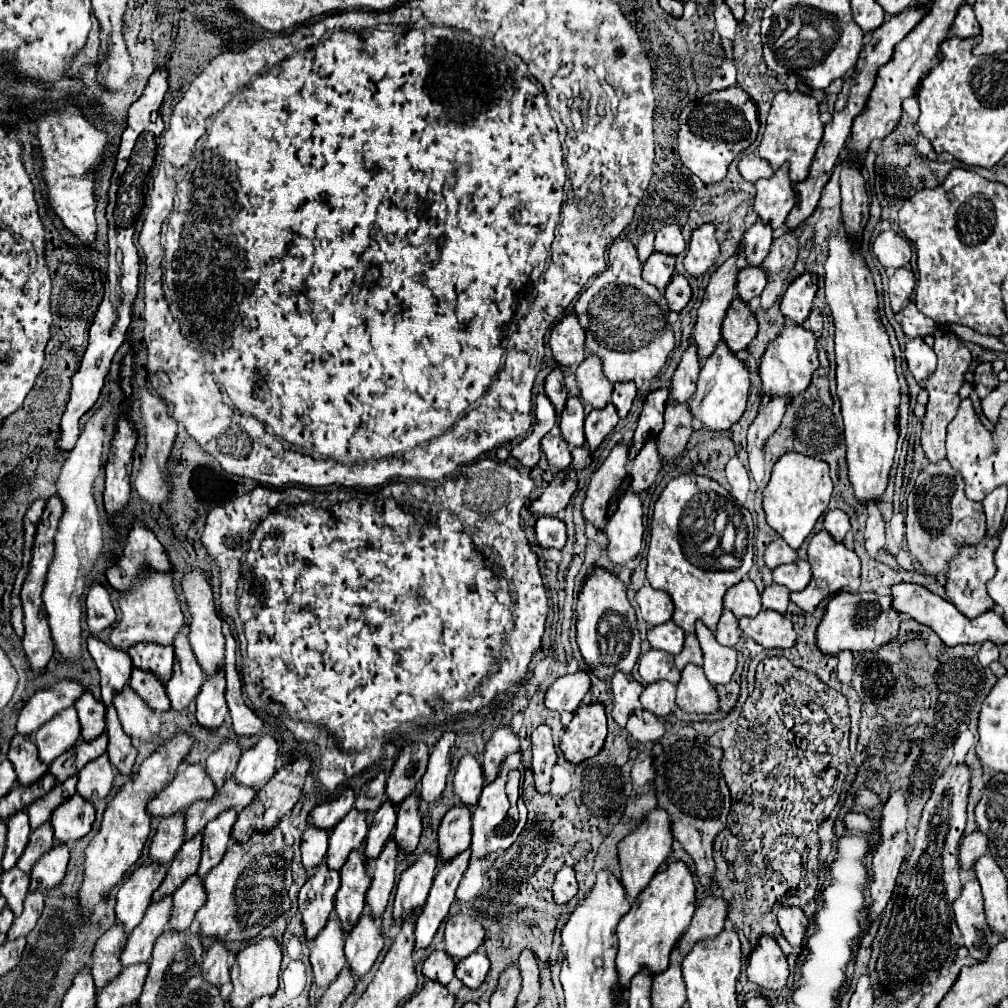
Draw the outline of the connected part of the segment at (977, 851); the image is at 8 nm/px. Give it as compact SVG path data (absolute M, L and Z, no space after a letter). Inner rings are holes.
M975 830L973 834L965 836L959 846L959 868L973 868L975 860L979 860L987 850L987 836Z

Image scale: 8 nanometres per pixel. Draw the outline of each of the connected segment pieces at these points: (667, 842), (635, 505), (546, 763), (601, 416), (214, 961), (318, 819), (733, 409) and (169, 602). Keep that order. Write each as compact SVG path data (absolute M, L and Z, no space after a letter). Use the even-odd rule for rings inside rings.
M655 808L645 816L641 826L627 834L619 842L619 862L621 862L621 884L627 890L627 896L631 902L637 902L637 896L641 890L649 884L651 876L659 870L659 866L669 858L671 854L671 828L669 828L669 816L661 808Z
M625 492L619 500L615 514L607 522L609 534L609 558L617 564L625 564L635 558L643 546L645 524L643 524L643 506L637 492Z
M541 724L531 734L531 746L533 746L533 774L535 774L535 788L541 794L549 792L551 784L551 770L557 764L557 752L553 746L551 728Z
M611 402L603 410L591 410L591 414L585 418L585 438L591 452L597 450L597 446L617 426L617 422L619 422L619 416Z
M213 942L211 948L205 954L205 960L201 964L201 976L203 980L207 980L209 984L221 988L223 984L229 982L229 952L221 942Z
M345 790L337 800L313 808L313 812L311 812L311 822L313 822L315 828L329 832L329 830L333 830L333 828L343 820L343 816L349 814L349 810L351 810L353 806L355 806L353 790Z
M721 340L711 356L703 360L699 382L697 382L697 392L695 398L691 398L691 412L697 420L701 420L703 428L709 430L727 430L731 428L745 412L747 404L747 394L749 394L749 370L745 362L737 358L735 352L727 348Z
M147 574L145 578L137 582L137 588L123 594L119 606L123 612L123 620L117 622L117 626L113 628L109 642L113 648L123 652L129 652L129 648L133 648L139 642L155 642L161 646L173 646L175 636L185 626L185 616L179 608L179 600L173 590L171 574Z

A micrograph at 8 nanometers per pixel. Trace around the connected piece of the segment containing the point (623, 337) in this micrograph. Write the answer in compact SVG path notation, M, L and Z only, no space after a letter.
M615 240L609 248L607 270L601 272L591 286L579 296L575 314L585 328L585 348L603 362L603 374L609 382L651 380L659 374L673 350L673 330L667 324L667 300L651 284L641 278L643 264L629 240Z

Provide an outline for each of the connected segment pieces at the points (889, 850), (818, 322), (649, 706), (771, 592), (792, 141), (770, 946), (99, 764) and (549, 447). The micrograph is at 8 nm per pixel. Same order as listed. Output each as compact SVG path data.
M899 832L893 838L881 842L881 846L877 848L873 856L873 870L871 870L871 882L869 882L871 906L869 906L867 922L883 914L883 908L889 902L899 876L899 868L907 854L907 842L909 842L907 832Z
M813 308L811 310L811 314L809 314L807 322L805 322L805 328L811 330L815 336L821 334L821 330L823 330L823 316L821 316L821 310L819 308Z
M665 680L649 684L641 694L641 706L659 718L671 714L675 708L675 684Z
M771 584L763 590L763 608L765 610L775 610L779 614L785 614L787 604L789 604L789 590L779 586L779 584Z
M779 90L771 104L771 110L767 116L767 128L765 128L763 140L757 148L757 154L763 156L765 160L769 160L773 170L777 170L781 164L789 162L791 180L801 182L809 174L809 166L813 162L817 146L821 144L821 138L823 138L823 122L819 120L817 100L803 92Z
M761 936L747 962L747 978L761 988L779 990L785 986L787 976L787 958L777 940L773 936Z
M103 754L99 760L93 760L91 764L87 764L77 776L79 776L77 792L87 802L107 798L111 792L111 786L113 786L113 778L115 778L113 766L111 766L107 754Z
M547 434L547 436L541 440L541 450L543 450L543 454L547 456L549 466L551 466L555 472L567 470L567 468L571 466L571 450L569 450L569 444L567 444L563 438L557 438L557 436Z

